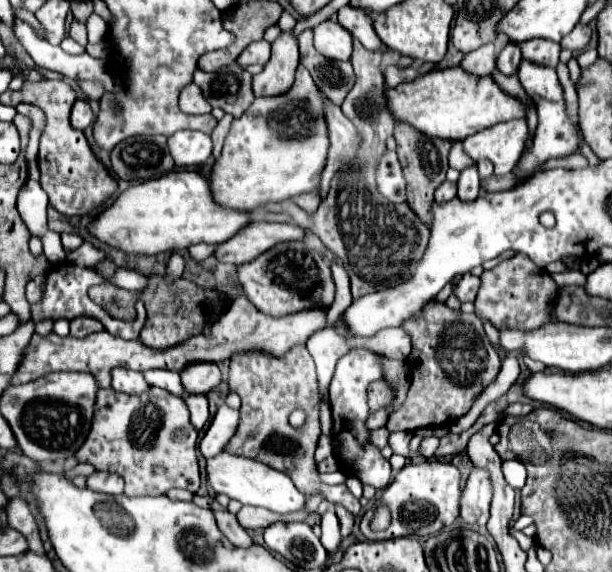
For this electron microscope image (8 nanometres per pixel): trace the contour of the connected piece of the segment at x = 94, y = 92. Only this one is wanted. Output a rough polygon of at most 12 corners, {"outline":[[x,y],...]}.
{"outline":[[82,80],[78,84],[90,100],[105,94],[101,84]]}

